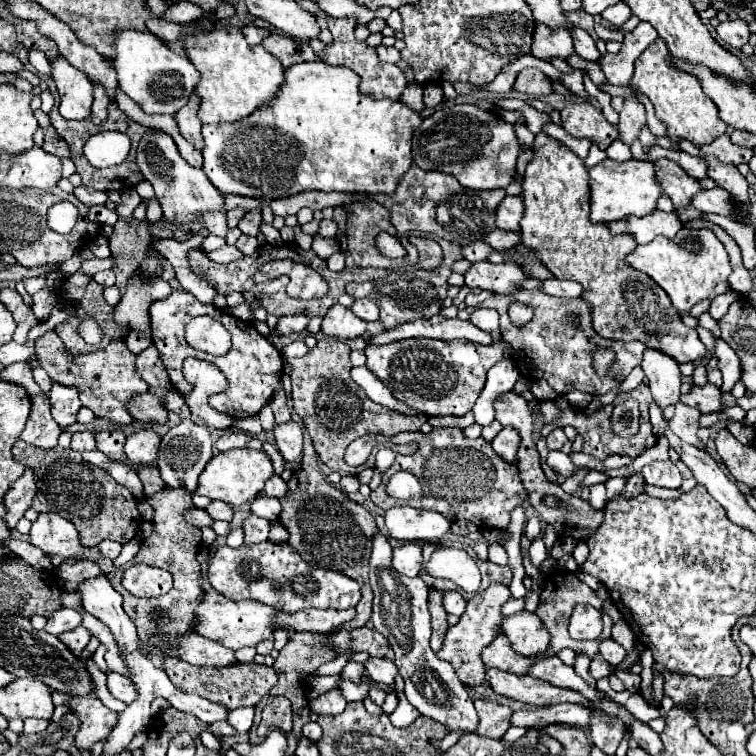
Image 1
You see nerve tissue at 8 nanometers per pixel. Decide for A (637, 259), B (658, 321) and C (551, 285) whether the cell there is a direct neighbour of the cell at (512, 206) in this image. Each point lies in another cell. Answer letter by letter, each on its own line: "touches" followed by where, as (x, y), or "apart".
A: apart
B: touches (522, 213)
C: apart

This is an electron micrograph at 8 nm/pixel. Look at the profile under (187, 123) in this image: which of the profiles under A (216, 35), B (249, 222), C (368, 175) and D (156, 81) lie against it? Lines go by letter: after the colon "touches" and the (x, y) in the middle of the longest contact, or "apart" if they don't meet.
A: touches (198, 107)
B: apart
C: touches (201, 137)
D: touches (184, 105)

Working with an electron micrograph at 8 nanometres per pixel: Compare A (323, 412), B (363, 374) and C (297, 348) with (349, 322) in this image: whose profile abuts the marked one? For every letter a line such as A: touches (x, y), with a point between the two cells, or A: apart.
A: touches (332, 337)
B: apart
C: apart

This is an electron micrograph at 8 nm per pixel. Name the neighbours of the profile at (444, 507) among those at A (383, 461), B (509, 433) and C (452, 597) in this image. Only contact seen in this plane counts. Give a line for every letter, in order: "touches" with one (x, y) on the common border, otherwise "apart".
A: touches (392, 463)
B: touches (500, 456)
C: apart

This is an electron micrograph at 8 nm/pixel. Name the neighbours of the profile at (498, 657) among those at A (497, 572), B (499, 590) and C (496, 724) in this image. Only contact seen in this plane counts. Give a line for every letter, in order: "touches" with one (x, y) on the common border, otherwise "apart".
A: apart
B: touches (483, 648)
C: apart

